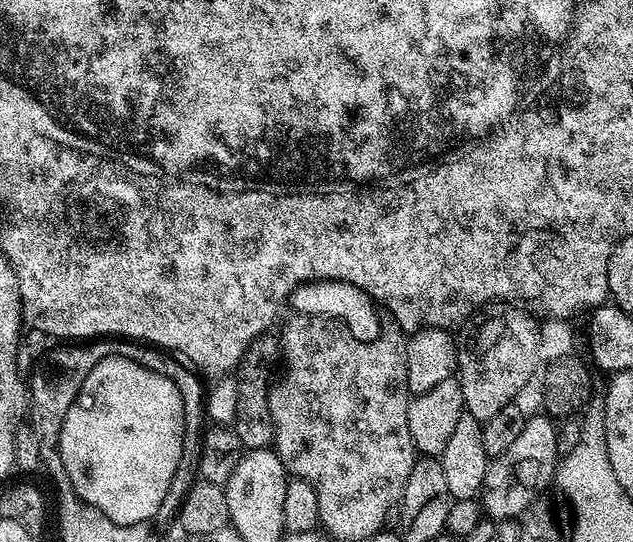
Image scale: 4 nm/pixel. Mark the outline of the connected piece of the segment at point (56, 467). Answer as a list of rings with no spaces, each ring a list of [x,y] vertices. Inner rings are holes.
[[[89,340],[84,344],[61,344],[51,356],[51,362],[56,370],[53,371],[48,380],[37,378],[29,382],[29,399],[27,402],[28,421],[39,441],[39,452],[42,467],[47,468],[47,474],[53,479],[56,474],[65,474],[61,456],[60,441],[63,428],[63,420],[73,403],[73,395],[79,392],[83,380],[91,372],[95,364],[104,358],[130,358],[135,364],[143,364],[143,368],[151,368],[151,372],[159,372],[167,376],[179,388],[179,396],[183,396],[183,416],[185,417],[185,431],[183,432],[183,456],[179,456],[179,468],[175,468],[175,476],[171,476],[171,488],[167,488],[167,496],[163,496],[163,504],[157,513],[168,522],[176,519],[177,512],[181,508],[181,501],[185,493],[194,482],[198,481],[201,469],[199,468],[199,456],[201,455],[201,440],[203,431],[207,426],[206,417],[206,387],[201,387],[202,379],[180,357],[169,352],[162,352],[156,346],[138,344],[133,340]],[[57,386],[65,395],[57,398]]]

